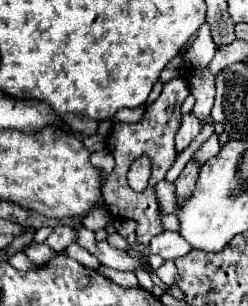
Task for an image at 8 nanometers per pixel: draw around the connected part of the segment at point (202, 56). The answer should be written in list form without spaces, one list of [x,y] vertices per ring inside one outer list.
[[[205,22],[198,29],[198,37],[194,39],[194,43],[188,47],[188,51],[184,55],[184,61],[192,69],[206,69],[206,65],[214,57],[214,51],[216,51],[216,45],[210,37],[210,26]]]

